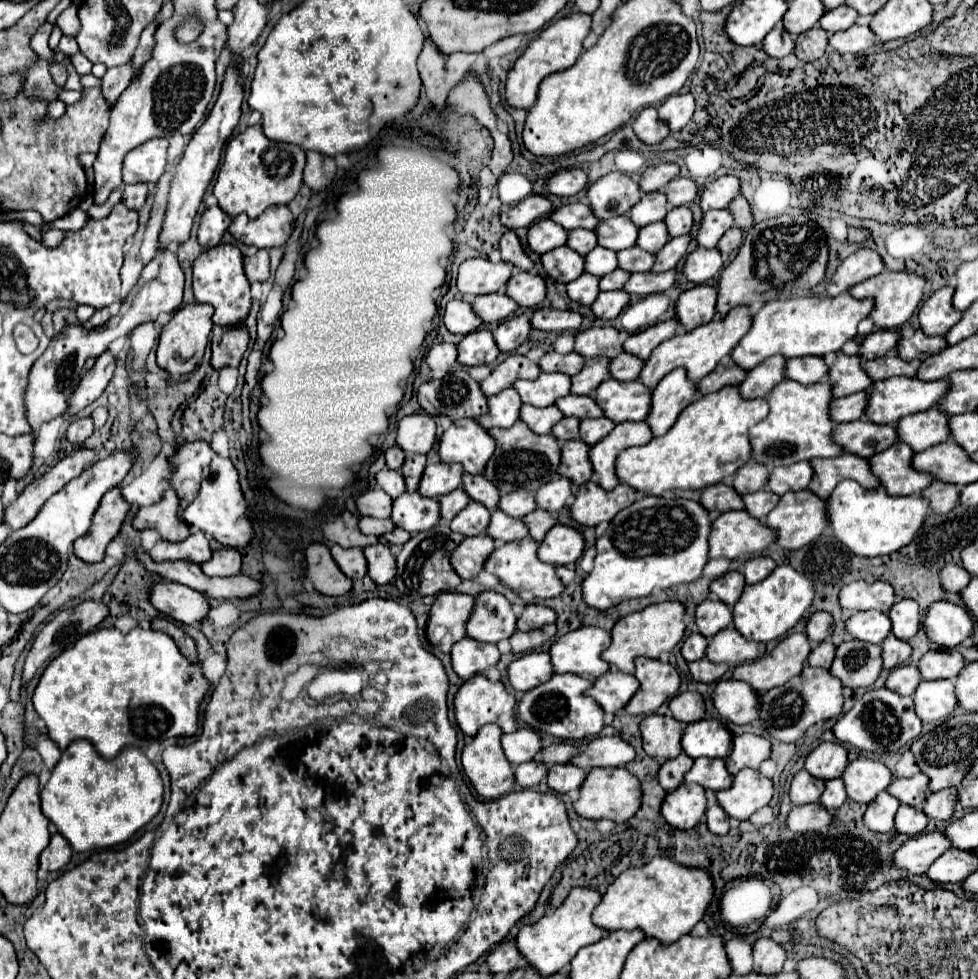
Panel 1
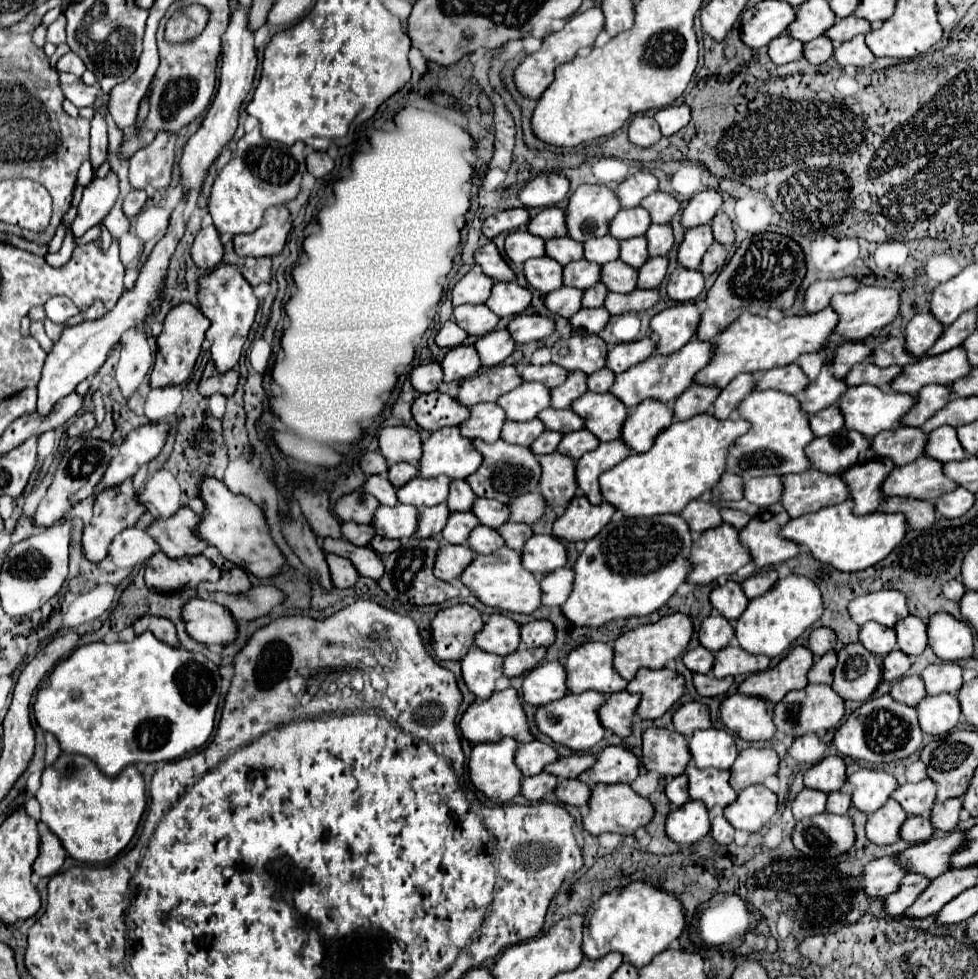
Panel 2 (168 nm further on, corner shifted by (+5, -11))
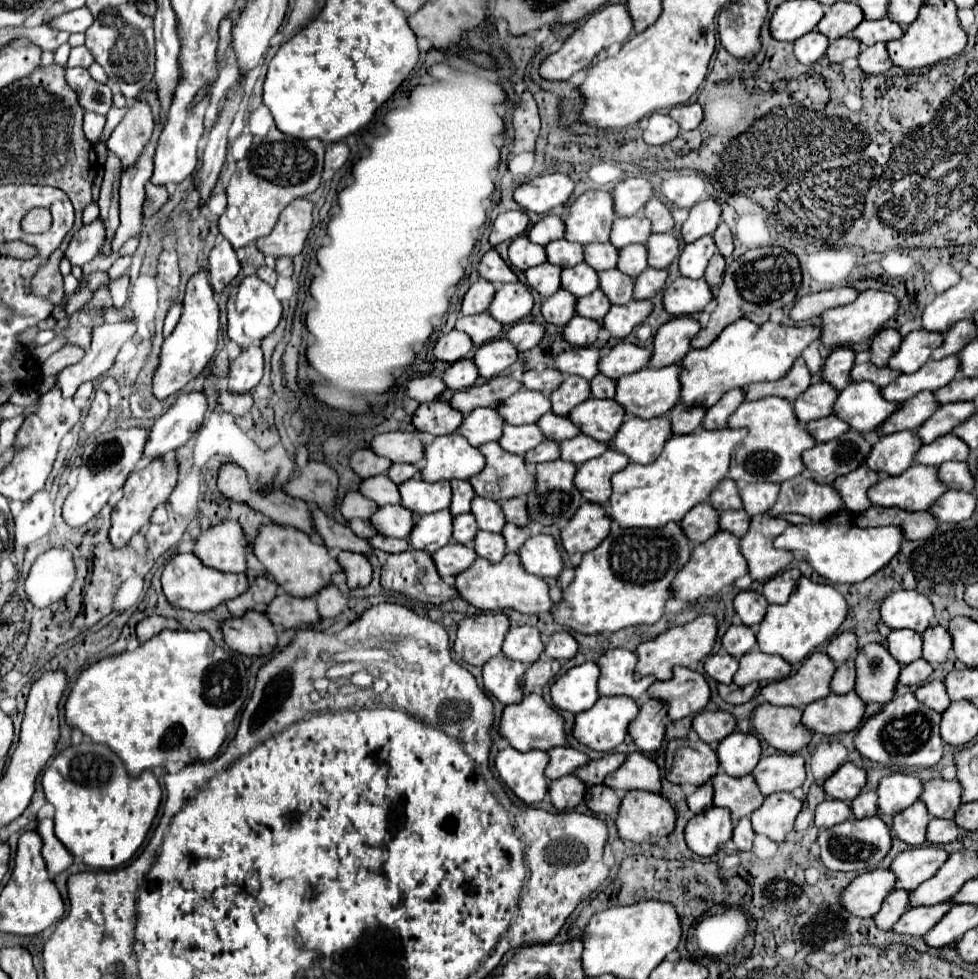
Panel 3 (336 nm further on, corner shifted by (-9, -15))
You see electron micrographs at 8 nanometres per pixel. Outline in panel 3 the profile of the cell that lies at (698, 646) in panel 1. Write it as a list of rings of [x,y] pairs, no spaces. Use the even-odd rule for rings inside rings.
[[[710,655],[704,663],[704,671],[718,683],[732,683],[738,671],[738,661],[732,655]]]

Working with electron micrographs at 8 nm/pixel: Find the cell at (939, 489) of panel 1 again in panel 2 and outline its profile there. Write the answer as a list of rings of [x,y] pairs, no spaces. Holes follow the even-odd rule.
[[[888,497],[886,501],[880,503],[876,511],[878,513],[904,513],[912,529],[926,529],[926,527],[932,527],[936,521],[936,511],[930,501]]]

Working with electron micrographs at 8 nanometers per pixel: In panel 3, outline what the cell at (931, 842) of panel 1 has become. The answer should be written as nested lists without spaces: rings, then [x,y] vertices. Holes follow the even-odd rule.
[[[876,867],[856,877],[840,895],[842,905],[858,917],[872,917],[894,889],[894,875],[886,867]]]

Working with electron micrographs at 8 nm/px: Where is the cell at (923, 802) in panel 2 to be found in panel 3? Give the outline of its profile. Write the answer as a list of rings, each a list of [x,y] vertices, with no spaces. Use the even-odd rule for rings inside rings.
[[[932,779],[924,783],[924,791],[920,799],[926,803],[928,813],[940,819],[954,819],[954,813],[960,805],[962,787],[958,781]]]

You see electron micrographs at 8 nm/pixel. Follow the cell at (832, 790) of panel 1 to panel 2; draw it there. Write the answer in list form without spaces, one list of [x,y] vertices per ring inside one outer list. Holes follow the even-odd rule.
[[[834,791],[834,793],[828,795],[826,811],[830,811],[830,813],[838,813],[838,815],[844,815],[844,813],[848,813],[850,805],[852,805],[852,797],[850,797],[850,793]]]

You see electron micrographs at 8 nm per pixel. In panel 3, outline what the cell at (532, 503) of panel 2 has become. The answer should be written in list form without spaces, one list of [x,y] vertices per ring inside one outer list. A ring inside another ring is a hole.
[[[510,499],[510,501],[502,501],[500,503],[506,515],[506,521],[516,523],[518,527],[528,527],[530,519],[528,519],[528,509],[524,499]]]

